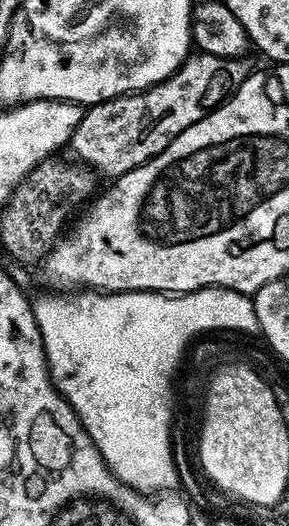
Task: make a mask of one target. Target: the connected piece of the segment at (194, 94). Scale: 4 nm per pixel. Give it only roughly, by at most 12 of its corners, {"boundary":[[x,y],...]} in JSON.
{"boundary":[[193,51],[170,78],[91,105],[70,149],[115,178],[246,82]]}

